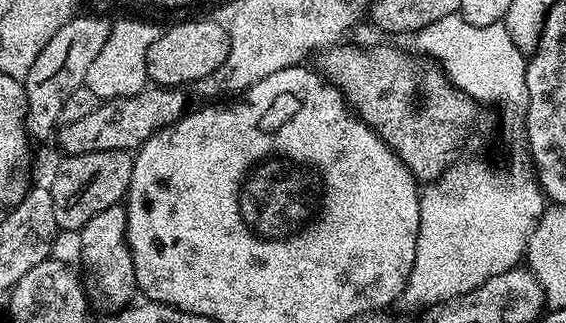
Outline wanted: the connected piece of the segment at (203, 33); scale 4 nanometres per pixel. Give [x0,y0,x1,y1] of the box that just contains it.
[146,19,230,88]

